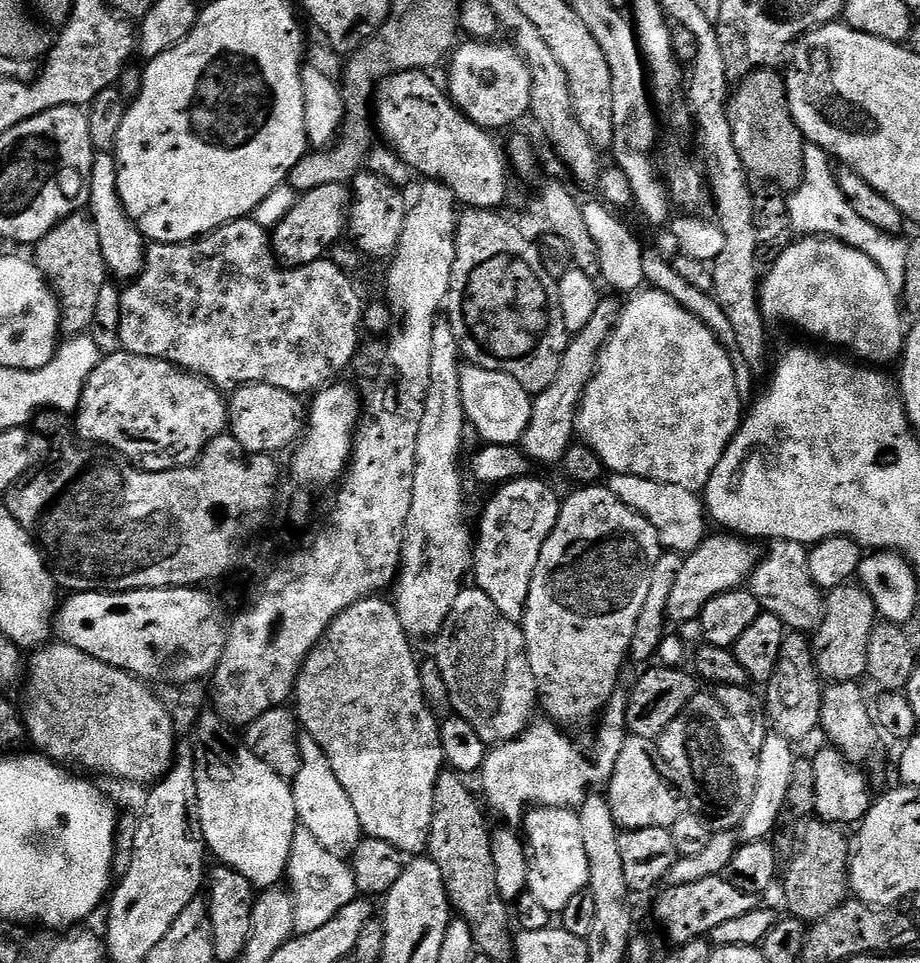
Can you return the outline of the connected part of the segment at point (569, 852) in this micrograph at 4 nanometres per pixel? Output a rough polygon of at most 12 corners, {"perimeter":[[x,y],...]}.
{"perimeter":[[571,807],[523,817],[526,891],[563,913],[590,862]]}

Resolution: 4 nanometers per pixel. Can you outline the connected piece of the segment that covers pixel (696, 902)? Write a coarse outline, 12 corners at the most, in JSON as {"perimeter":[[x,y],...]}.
{"perimeter":[[723,875],[668,886],[656,916],[676,946],[742,918],[757,897]]}

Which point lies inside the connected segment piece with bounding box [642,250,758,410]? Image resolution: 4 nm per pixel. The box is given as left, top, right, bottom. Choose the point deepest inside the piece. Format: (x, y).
(659, 275)

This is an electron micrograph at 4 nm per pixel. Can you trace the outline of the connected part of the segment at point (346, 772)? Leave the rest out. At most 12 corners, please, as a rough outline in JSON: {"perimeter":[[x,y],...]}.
{"perimeter":[[395,603],[334,618],[294,712],[361,833],[428,847],[446,768]]}

